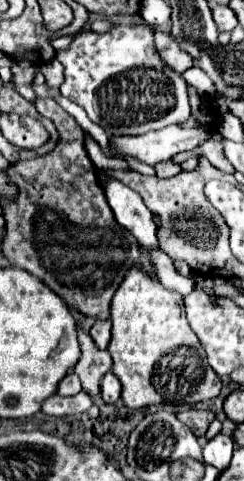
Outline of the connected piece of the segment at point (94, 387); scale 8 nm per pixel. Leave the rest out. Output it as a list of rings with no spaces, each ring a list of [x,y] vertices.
[[[78,332],[82,356],[78,364],[74,366],[74,372],[80,376],[82,390],[86,390],[88,396],[96,398],[100,394],[100,380],[102,376],[112,368],[112,358],[106,350],[98,350],[90,334]]]

